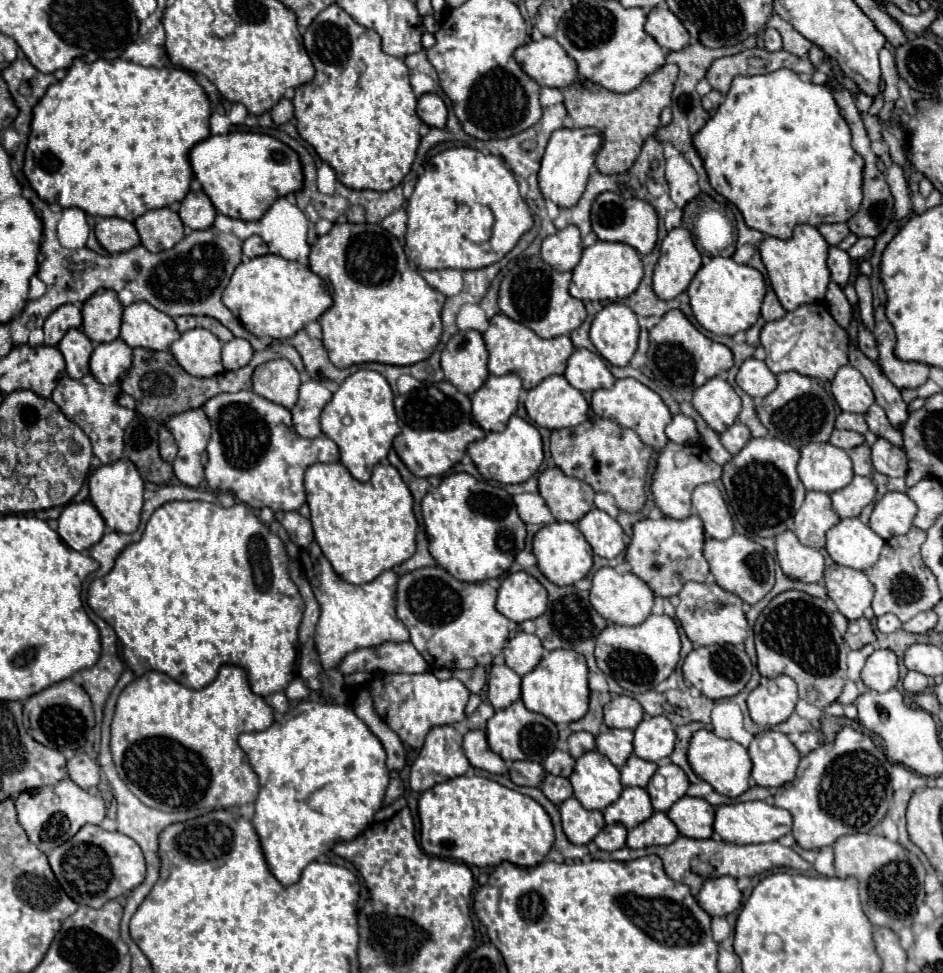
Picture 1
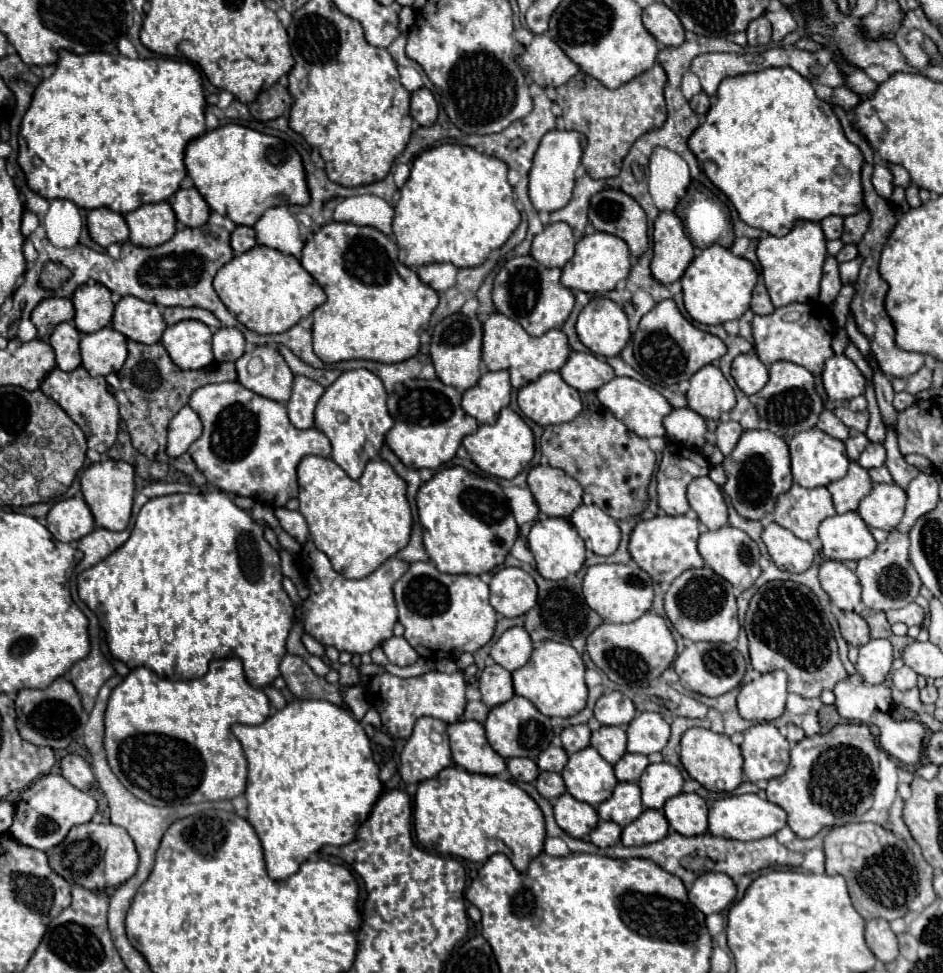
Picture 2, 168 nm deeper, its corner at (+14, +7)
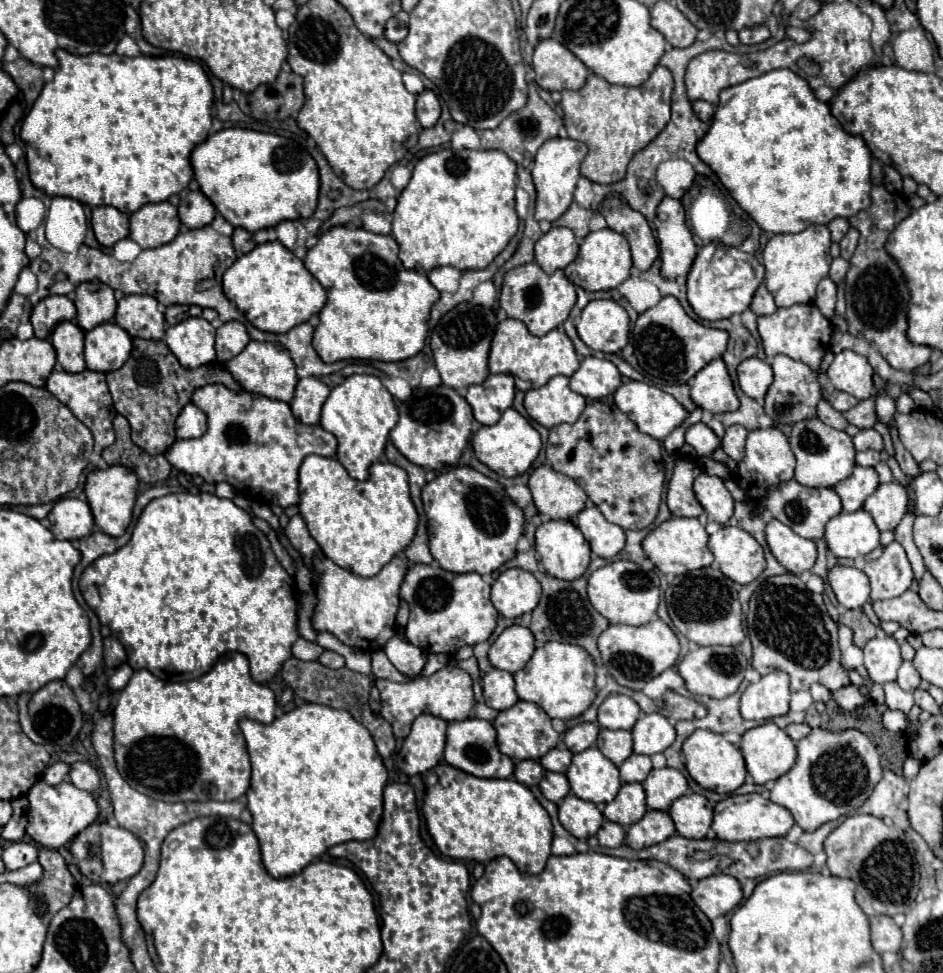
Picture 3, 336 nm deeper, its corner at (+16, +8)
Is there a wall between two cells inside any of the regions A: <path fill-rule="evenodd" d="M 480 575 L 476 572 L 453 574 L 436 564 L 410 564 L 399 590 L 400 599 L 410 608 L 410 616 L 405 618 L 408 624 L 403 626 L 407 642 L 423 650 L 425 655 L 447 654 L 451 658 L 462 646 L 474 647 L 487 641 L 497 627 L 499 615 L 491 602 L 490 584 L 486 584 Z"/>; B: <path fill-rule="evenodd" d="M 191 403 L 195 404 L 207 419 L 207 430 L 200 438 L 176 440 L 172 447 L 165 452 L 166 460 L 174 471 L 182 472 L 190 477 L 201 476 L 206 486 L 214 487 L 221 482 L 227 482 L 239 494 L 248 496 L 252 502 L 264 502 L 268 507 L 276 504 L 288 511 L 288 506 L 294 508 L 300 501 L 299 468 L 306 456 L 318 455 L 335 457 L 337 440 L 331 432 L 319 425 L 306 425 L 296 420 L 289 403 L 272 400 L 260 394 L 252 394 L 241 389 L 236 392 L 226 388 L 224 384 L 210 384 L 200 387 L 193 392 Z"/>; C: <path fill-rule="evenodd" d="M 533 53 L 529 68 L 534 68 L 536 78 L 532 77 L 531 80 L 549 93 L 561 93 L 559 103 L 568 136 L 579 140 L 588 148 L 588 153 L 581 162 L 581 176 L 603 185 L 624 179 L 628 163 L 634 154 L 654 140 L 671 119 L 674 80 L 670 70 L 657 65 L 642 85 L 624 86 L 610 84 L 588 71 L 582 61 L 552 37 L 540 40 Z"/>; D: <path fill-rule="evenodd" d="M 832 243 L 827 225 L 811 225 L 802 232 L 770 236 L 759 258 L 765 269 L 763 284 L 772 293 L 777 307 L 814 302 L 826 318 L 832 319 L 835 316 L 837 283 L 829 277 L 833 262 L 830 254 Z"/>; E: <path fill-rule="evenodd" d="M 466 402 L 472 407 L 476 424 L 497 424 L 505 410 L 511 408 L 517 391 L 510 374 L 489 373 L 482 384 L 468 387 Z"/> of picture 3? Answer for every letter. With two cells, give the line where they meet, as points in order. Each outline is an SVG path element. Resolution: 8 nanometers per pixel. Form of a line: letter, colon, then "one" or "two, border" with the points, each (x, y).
A: one
B: one
C: two, border (588, 71), (585, 82), (580, 87), (559, 91)
D: two, border (828, 275), (817, 284), (814, 301)
E: one

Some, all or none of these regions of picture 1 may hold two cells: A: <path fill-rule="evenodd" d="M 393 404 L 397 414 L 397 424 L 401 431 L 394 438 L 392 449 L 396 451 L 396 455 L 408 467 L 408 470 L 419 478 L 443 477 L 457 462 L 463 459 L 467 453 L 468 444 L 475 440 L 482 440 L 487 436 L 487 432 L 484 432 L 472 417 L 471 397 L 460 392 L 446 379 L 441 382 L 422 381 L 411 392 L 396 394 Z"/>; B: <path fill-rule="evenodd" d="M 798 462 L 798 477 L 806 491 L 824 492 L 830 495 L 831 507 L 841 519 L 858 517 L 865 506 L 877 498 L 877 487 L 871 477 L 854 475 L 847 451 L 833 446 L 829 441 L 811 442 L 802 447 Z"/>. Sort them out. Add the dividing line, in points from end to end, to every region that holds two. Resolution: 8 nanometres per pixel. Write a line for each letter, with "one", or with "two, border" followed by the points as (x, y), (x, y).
A: one
B: two, border (854, 475), (848, 483), (828, 494)

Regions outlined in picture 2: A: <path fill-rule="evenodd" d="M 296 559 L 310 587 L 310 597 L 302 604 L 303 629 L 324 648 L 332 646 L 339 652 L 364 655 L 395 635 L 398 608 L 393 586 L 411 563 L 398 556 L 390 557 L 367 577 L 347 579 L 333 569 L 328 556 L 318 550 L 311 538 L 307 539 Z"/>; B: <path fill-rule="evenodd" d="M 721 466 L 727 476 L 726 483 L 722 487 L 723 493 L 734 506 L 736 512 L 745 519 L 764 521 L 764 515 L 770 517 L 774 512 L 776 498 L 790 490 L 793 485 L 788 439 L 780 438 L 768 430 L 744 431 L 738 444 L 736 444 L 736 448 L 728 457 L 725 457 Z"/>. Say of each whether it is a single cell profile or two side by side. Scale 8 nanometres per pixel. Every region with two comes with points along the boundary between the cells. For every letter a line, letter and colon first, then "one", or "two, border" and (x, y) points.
A: one
B: one

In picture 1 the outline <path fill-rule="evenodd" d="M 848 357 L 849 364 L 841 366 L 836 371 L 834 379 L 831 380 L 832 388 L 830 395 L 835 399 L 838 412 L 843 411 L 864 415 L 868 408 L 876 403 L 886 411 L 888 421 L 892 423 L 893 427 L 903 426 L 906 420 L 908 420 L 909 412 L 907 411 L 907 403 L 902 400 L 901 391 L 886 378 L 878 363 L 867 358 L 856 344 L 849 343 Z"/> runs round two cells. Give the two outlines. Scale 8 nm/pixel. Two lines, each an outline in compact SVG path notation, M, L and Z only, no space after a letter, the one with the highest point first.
M849 343L848 357L849 364L862 373L864 379L872 388L875 403L886 411L888 421L895 428L903 426L908 420L909 412L907 411L907 403L902 400L901 391L886 378L878 363L867 358L856 344Z
M846 364L836 371L831 380L831 397L835 399L838 412L851 412L853 414L866 414L868 408L875 404L872 388L854 366Z

